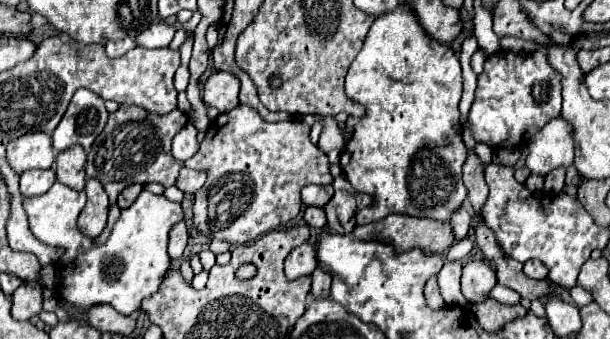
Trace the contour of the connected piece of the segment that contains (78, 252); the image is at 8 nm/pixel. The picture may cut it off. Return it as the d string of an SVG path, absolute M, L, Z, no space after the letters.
M54 182L46 194L24 196L24 210L28 214L32 234L48 244L66 248L60 268L60 296L68 304L88 310L94 304L110 304L120 314L132 314L140 310L140 302L158 292L166 272L170 270L168 256L168 234L174 224L184 220L182 206L170 202L166 196L150 194L142 190L136 202L122 210L106 244L94 244L76 228L76 218L84 208L87 196L84 191L76 192L60 182Z

